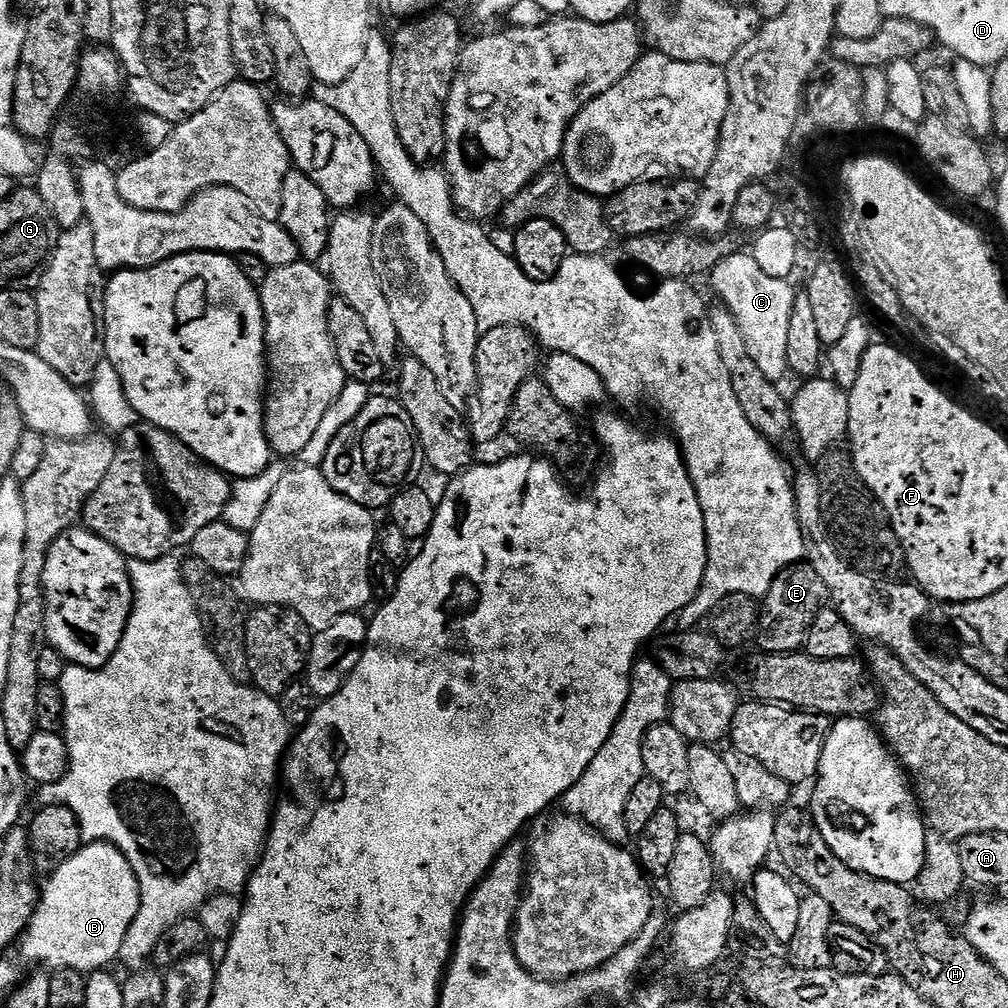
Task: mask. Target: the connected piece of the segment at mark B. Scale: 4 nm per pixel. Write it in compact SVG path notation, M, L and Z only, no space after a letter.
M88 842L85 843L79 850L72 855L66 862L62 862L62 866L58 866L55 872L47 877L48 885L43 885L42 891L39 893L36 902L36 912L32 916L32 920L28 924L28 929L24 931L24 935L18 941L18 949L20 948L20 956L24 960L29 960L30 963L36 964L32 966L43 966L48 970L58 968L69 968L70 970L78 970L85 974L98 972L109 967L108 963L119 957L126 934L130 930L130 926L134 922L134 918L140 909L140 887L138 886L138 878L134 874L134 870L130 866L130 862L122 854L122 850L118 850L112 844L103 842Z

